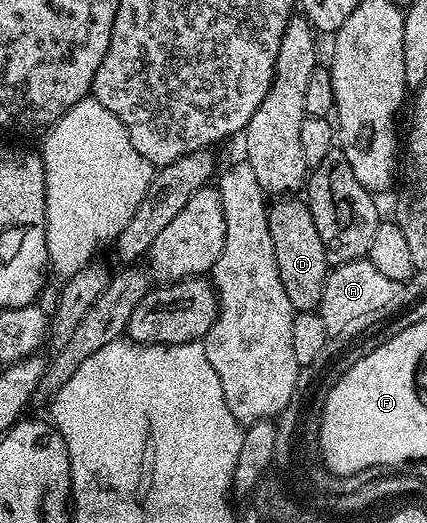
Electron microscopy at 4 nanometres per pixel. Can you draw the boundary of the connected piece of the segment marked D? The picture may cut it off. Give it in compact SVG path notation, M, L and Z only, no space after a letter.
M283 197L268 206L270 236L274 245L274 256L277 259L278 276L285 288L285 295L297 313L315 311L324 293L324 285L330 264L321 242L320 233L313 222L312 213L302 200Z

